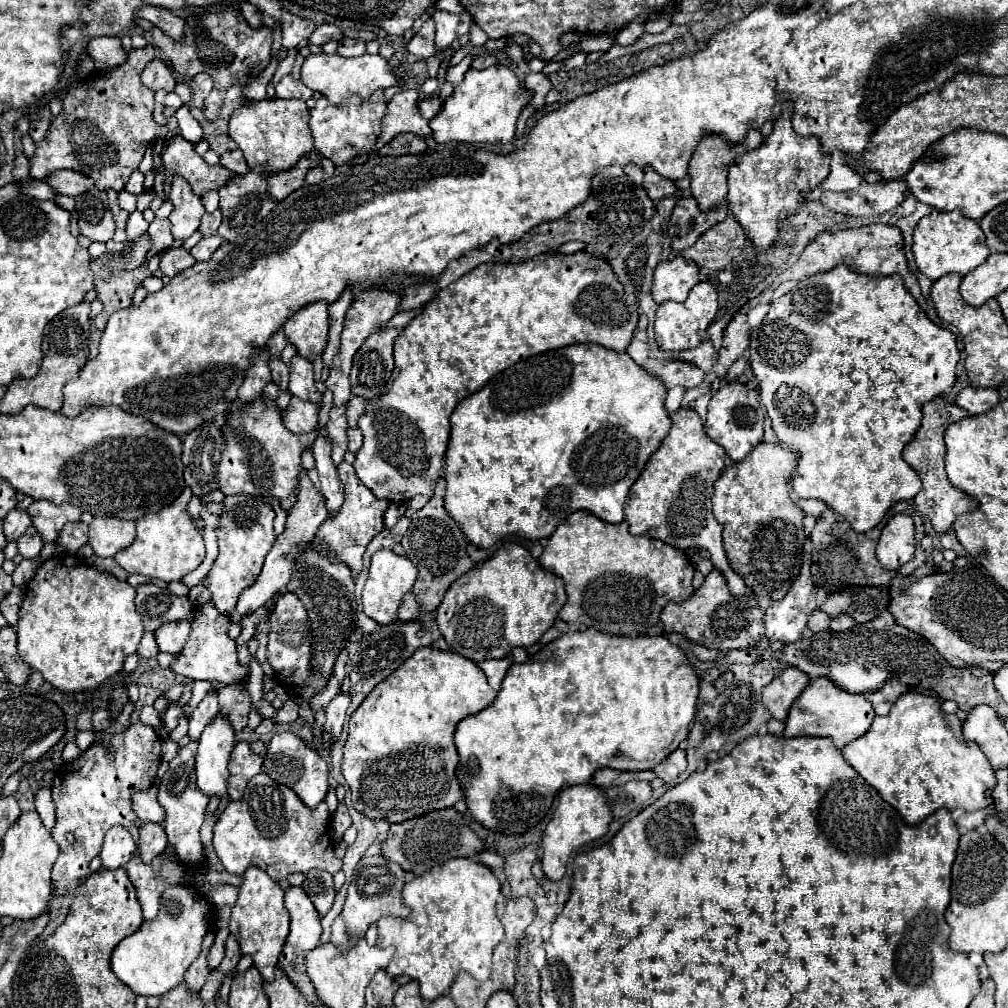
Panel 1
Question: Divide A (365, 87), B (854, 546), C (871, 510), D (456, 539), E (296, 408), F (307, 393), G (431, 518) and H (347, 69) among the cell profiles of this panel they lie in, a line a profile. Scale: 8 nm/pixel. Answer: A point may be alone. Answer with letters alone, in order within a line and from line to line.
A H
B
C
D G
E
F

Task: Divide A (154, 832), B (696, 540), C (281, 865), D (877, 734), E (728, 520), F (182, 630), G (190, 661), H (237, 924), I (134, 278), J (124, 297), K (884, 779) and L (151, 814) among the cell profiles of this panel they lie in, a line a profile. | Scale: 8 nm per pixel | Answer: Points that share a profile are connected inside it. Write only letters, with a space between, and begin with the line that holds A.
A
B
C
D K
E
F
G
H
I J
L

